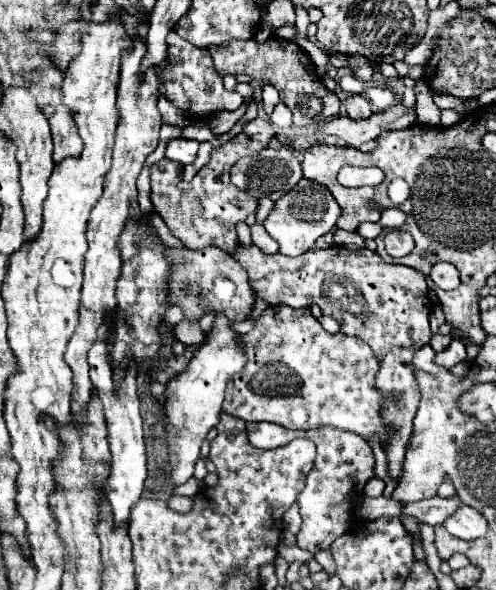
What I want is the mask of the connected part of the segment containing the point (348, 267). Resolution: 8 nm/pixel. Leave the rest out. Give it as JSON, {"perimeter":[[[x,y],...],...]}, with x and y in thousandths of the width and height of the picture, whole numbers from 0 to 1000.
{"perimeter":[[[516,417],[476,424],[476,441],[500,458],[500,471],[516,502],[544,519],[577,515],[589,522],[617,522],[641,515],[653,536],[673,539],[685,549],[685,563],[730,573],[766,607],[766,631],[758,637],[758,658],[766,664],[806,668],[806,688],[782,688],[782,715],[806,729],[790,763],[778,763],[782,800],[802,814],[815,763],[831,736],[831,708],[843,695],[847,661],[835,637],[831,607],[839,593],[863,583],[871,563],[863,553],[863,532],[871,512],[863,505],[859,468],[827,451],[778,447],[758,427],[730,420],[706,424],[698,417],[665,417],[657,424],[621,424],[605,437],[573,431],[532,431]]]}

